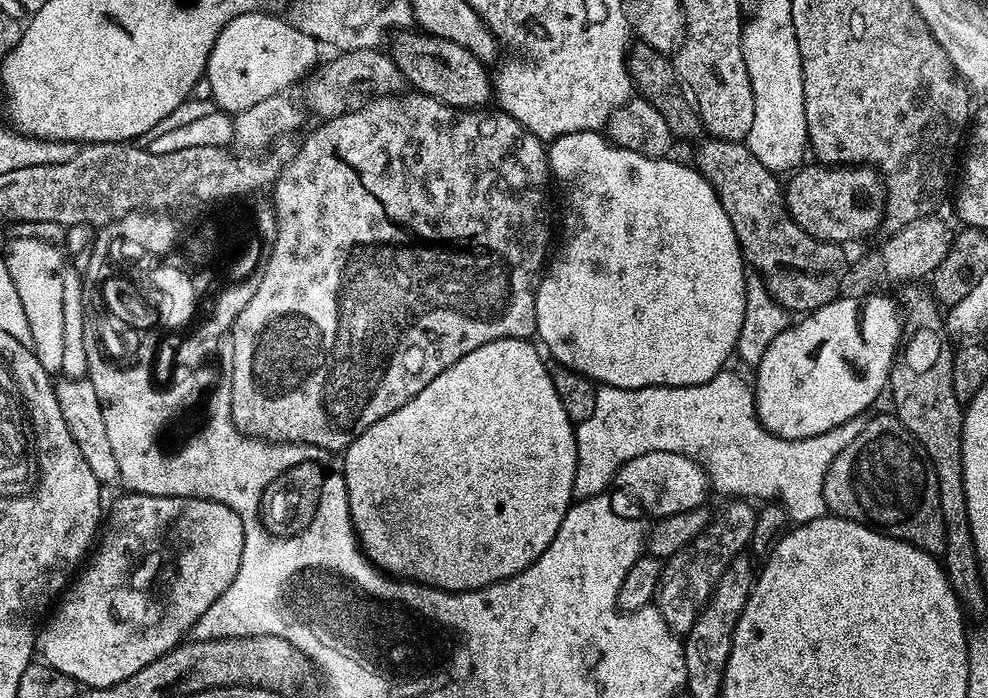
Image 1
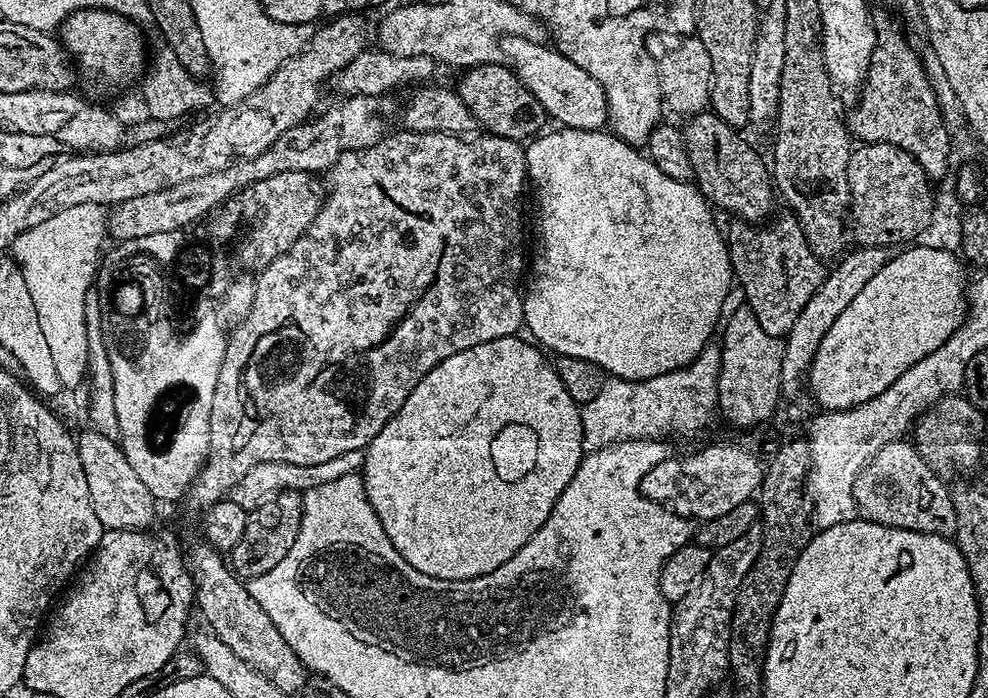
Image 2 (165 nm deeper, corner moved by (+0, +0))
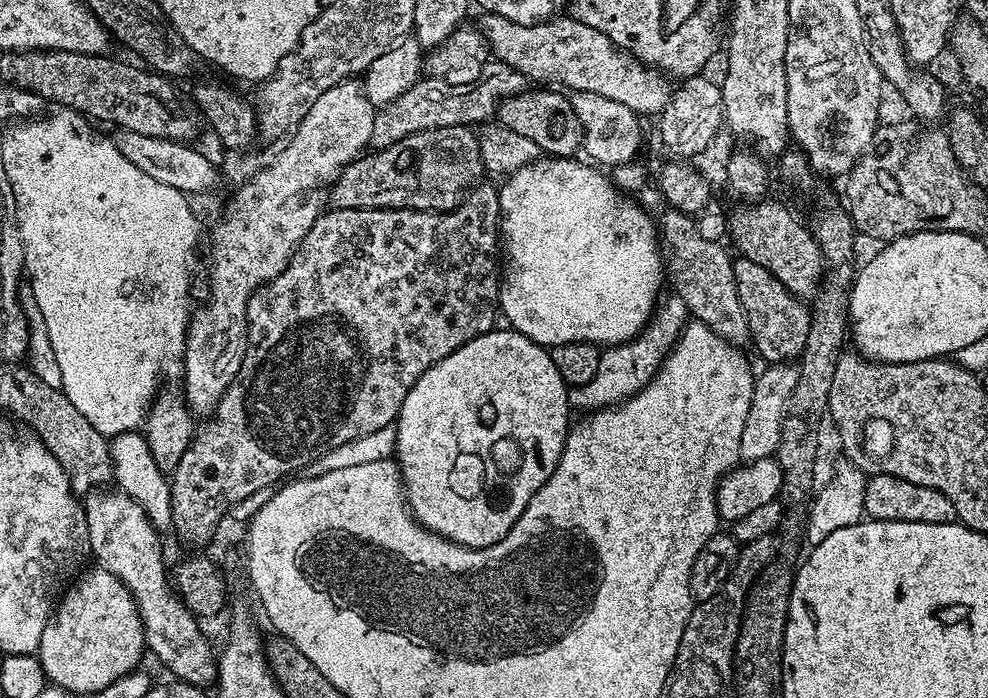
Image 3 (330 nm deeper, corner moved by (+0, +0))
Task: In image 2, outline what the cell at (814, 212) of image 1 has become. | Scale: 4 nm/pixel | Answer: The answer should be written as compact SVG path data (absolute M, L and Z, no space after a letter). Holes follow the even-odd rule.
M861 143L848 163L850 216L856 219L856 244L893 246L915 241L930 219L934 188L916 159L893 144Z

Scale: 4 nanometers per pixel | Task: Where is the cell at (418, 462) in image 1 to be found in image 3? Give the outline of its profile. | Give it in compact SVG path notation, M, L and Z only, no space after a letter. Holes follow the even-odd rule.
M493 330L482 334L478 338L466 342L466 346L454 350L454 354L442 358L442 362L430 366L430 370L426 370L418 378L418 382L414 382L410 394L406 394L400 407L400 413L396 415L394 421L396 430L394 459L400 465L404 495L408 497L408 506L411 508L413 516L420 523L420 527L427 528L428 531L436 533L444 540L451 540L452 543L461 544L467 548L485 548L498 542L507 534L510 526L514 526L514 522L518 522L518 518L522 518L522 510L526 510L530 498L550 478L550 474L554 474L554 470L562 458L562 450L570 427L570 419L568 420L568 412L570 413L569 387L564 383L562 374L558 374L558 366L554 366L551 351L545 345L536 344L515 330L500 331Z

